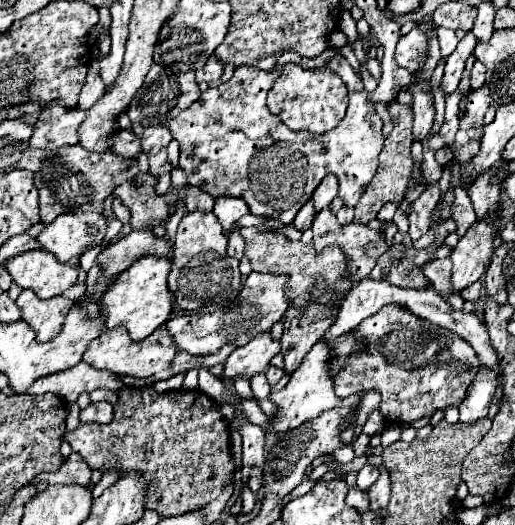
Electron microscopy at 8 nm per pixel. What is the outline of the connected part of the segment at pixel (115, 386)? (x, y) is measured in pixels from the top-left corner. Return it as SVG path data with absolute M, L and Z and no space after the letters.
M79 363L63 373L53 373L53 375L47 375L39 381L35 381L31 385L31 389L27 393L53 393L65 401L75 401L79 393L83 391L93 391L93 389L99 389L99 387L105 387L105 389L113 389L113 391L121 391L125 389L125 383L111 375L111 373L103 373L99 369L91 369L91 365L87 363Z

